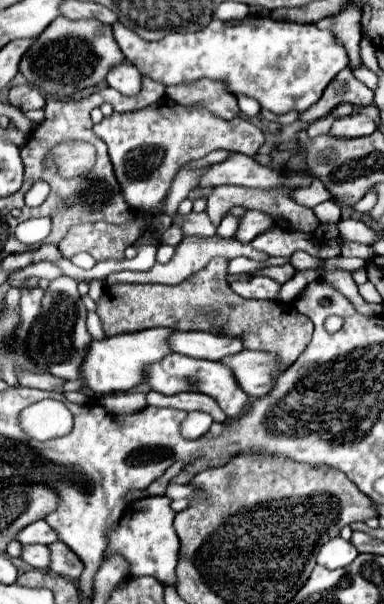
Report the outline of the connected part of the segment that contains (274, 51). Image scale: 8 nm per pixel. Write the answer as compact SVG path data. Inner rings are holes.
M246 16L238 22L222 22L212 20L210 26L206 26L200 32L174 32L162 38L160 42L146 42L138 34L134 34L130 28L122 26L119 21L112 25L113 36L126 56L128 62L132 62L144 78L152 78L164 86L176 86L176 84L190 84L202 78L210 78L214 82L222 82L224 88L238 96L248 96L258 100L258 104L274 114L286 114L290 110L304 112L322 96L324 88L330 84L330 80L344 68L348 68L348 54L342 42L334 38L334 32L330 30L318 30L314 24L298 24L298 22L286 22L286 20L272 20L262 16Z

